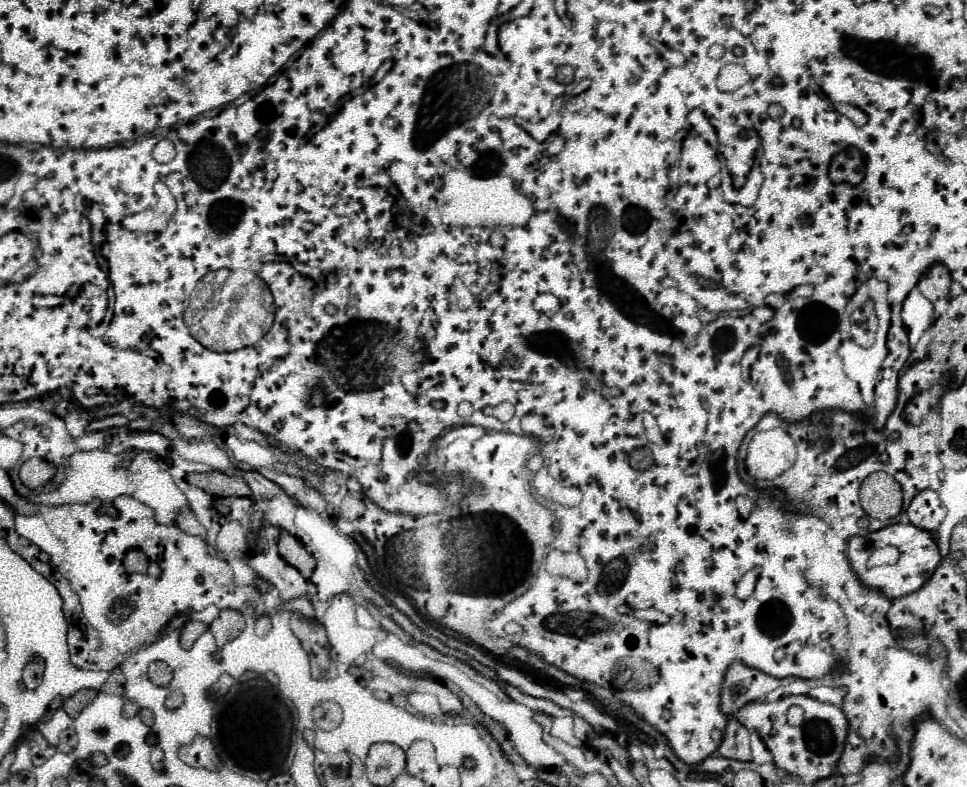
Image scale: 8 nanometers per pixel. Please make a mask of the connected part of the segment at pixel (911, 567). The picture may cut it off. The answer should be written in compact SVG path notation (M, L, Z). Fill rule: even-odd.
M891 524L877 532L869 532L867 536L851 536L847 542L847 558L863 586L875 588L889 598L899 598L919 590L925 584L925 580L933 574L935 566L939 566L941 562L941 554L935 538L927 534L927 530L919 530L913 524ZM883 546L895 546L899 550L899 560L893 566L867 568L871 548L883 548Z

